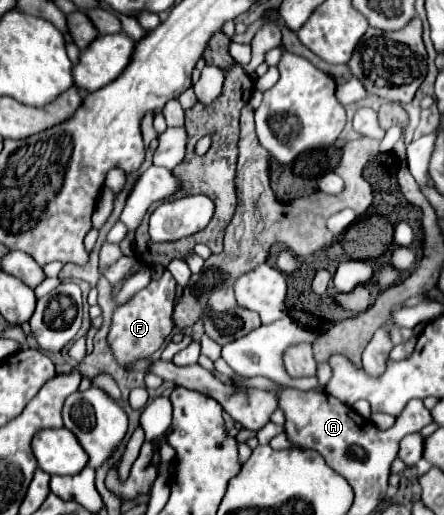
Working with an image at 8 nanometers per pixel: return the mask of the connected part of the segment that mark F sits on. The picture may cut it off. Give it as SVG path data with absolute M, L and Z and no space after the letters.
M165 271L159 279L151 281L143 291L139 291L127 305L117 307L109 331L109 345L113 349L115 359L121 365L127 365L137 359L147 359L163 345L163 341L173 329L171 321L173 301L175 301L175 279L173 275L169 275L169 271Z

